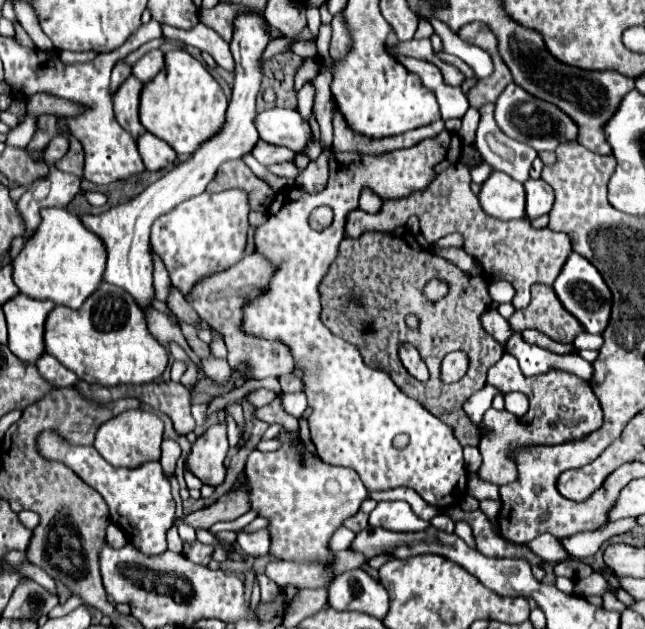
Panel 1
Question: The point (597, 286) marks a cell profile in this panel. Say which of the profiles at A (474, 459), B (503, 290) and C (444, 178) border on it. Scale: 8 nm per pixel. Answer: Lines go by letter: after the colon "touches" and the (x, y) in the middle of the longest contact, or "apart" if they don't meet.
A: apart
B: apart
C: touches (561, 269)

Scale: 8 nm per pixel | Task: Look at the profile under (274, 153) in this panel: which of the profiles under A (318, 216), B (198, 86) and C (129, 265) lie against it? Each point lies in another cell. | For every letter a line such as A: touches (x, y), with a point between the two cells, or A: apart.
A: apart
B: apart
C: touches (255, 145)

